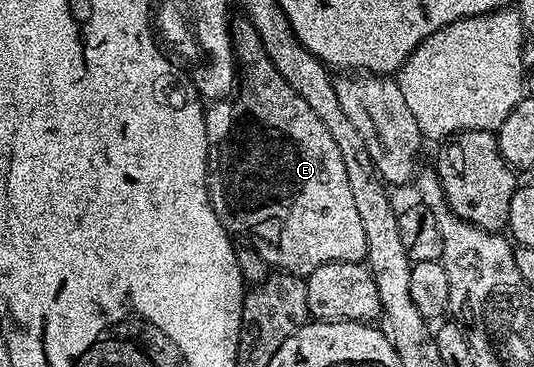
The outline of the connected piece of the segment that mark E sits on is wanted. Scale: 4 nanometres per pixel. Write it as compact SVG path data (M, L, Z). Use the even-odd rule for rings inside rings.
M238 18L230 25L230 41L234 44L234 59L239 65L246 67L246 77L241 77L240 87L229 98L215 100L205 109L206 133L208 134L208 162L206 163L206 189L212 210L216 218L226 227L227 232L237 234L243 232L250 236L249 243L260 254L260 258L269 265L271 269L290 272L293 276L307 277L312 270L324 266L328 262L352 262L361 264L366 259L368 242L364 238L364 226L360 223L360 210L356 210L356 202L352 199L352 190L348 186L348 174L344 170L344 158L340 154L340 146L328 134L328 126L320 122L320 117L292 90L292 86L272 66L272 62L266 57L264 46L260 42L260 34L256 34L256 26L245 18Z

